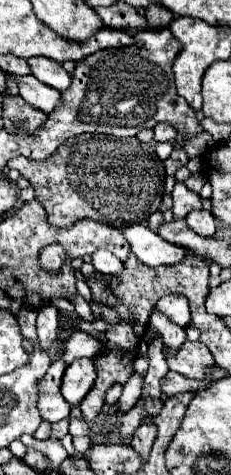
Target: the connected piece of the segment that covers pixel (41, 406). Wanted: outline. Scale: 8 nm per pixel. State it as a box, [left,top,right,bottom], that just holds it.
[38,359,70,423]

